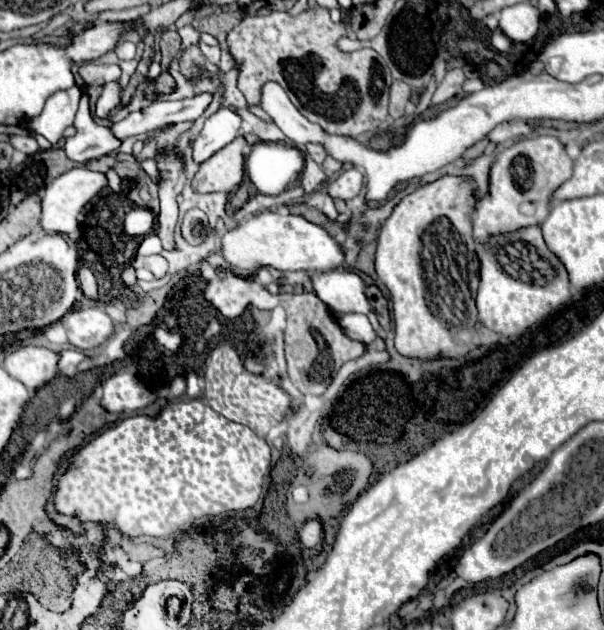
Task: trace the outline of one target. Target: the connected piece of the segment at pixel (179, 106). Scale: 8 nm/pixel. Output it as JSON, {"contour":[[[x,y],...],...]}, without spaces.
{"contour":[[[198,93],[180,101],[154,101],[152,105],[130,113],[126,119],[112,123],[112,133],[118,139],[126,139],[138,133],[146,133],[156,127],[164,127],[170,123],[196,121],[212,103],[212,93]]]}

